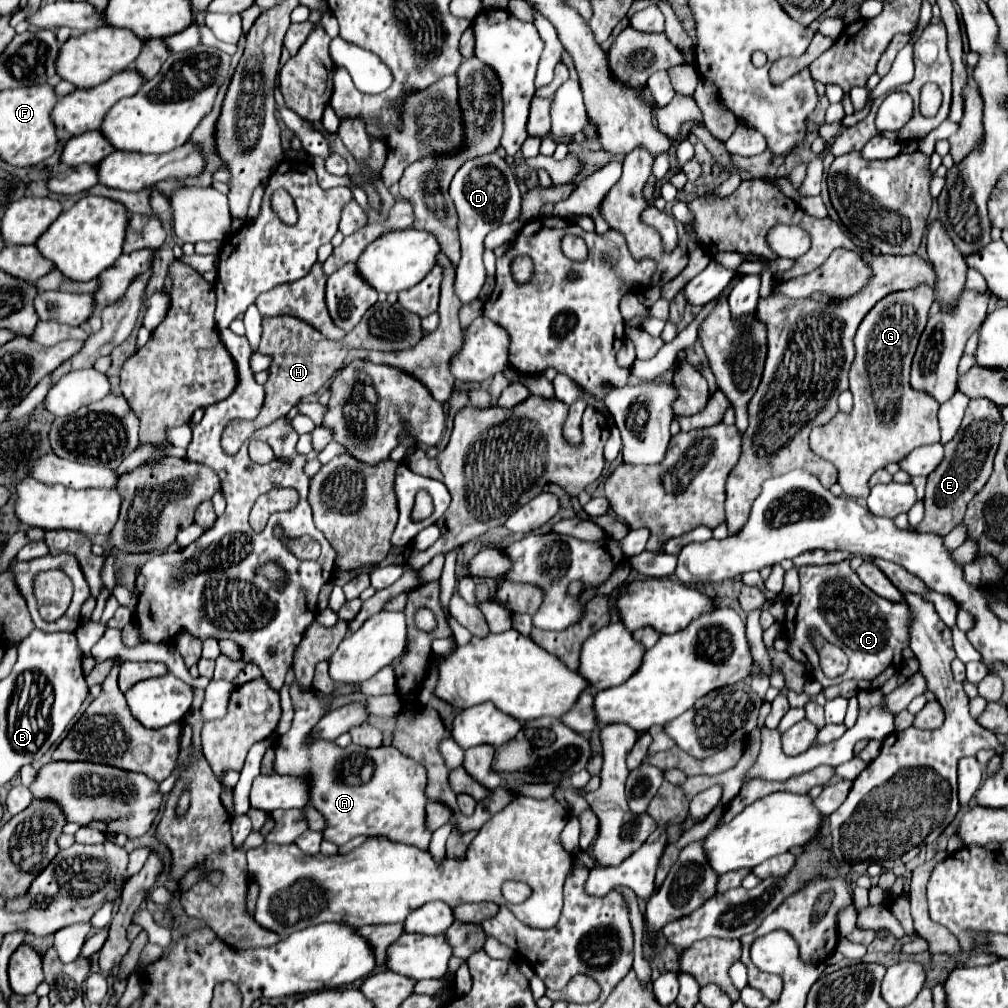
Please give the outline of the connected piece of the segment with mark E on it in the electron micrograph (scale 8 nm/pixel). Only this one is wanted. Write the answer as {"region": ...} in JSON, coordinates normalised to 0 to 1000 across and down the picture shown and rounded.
{"region":[[[978,394],[964,396],[956,410],[956,416],[942,439],[937,441],[935,459],[921,471],[917,493],[917,515],[907,523],[913,529],[940,531],[956,515],[958,501],[978,481],[984,471],[984,457],[994,436],[996,418],[992,406]]]}

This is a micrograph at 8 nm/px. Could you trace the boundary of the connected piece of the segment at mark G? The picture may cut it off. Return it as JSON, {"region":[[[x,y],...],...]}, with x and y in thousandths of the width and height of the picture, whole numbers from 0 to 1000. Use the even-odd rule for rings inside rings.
{"region":[[[913,283],[905,289],[879,293],[865,305],[847,334],[849,356],[843,366],[843,388],[847,392],[845,408],[829,410],[823,420],[804,430],[806,447],[829,461],[833,471],[831,479],[839,491],[861,493],[861,475],[867,467],[881,459],[891,459],[909,443],[933,438],[929,414],[931,398],[903,384],[903,360],[925,301],[927,289]]]}

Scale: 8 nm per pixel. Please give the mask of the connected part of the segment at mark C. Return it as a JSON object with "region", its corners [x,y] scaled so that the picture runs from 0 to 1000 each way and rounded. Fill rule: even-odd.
{"region":[[[841,555],[835,559],[823,561],[798,561],[792,563],[794,570],[794,588],[784,592],[780,598],[780,616],[778,628],[782,634],[782,650],[794,656],[802,672],[810,674],[817,684],[831,680],[839,674],[851,678],[853,684],[873,684],[885,670],[893,666],[895,644],[901,640],[901,602],[899,598],[879,596],[859,580],[853,578],[851,570],[843,564]],[[806,628],[815,630],[821,638],[839,646],[843,654],[843,664],[829,672],[821,674],[813,664],[813,650],[808,642]]]}

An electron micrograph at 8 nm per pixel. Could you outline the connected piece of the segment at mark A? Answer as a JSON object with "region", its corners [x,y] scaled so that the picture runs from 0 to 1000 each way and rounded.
{"region":[[[290,663],[284,669],[283,679],[288,680],[294,707],[288,725],[276,731],[272,739],[272,765],[278,769],[310,769],[308,799],[325,813],[325,820],[319,826],[321,832],[341,838],[355,828],[383,828],[389,834],[425,842],[429,826],[423,820],[425,793],[421,759],[407,753],[405,749],[399,749],[399,745],[393,741],[379,739],[375,743],[361,743],[355,739],[345,739],[343,743],[337,743],[325,735],[302,739],[304,729],[321,709],[321,697],[315,695],[310,686],[296,684]]]}

